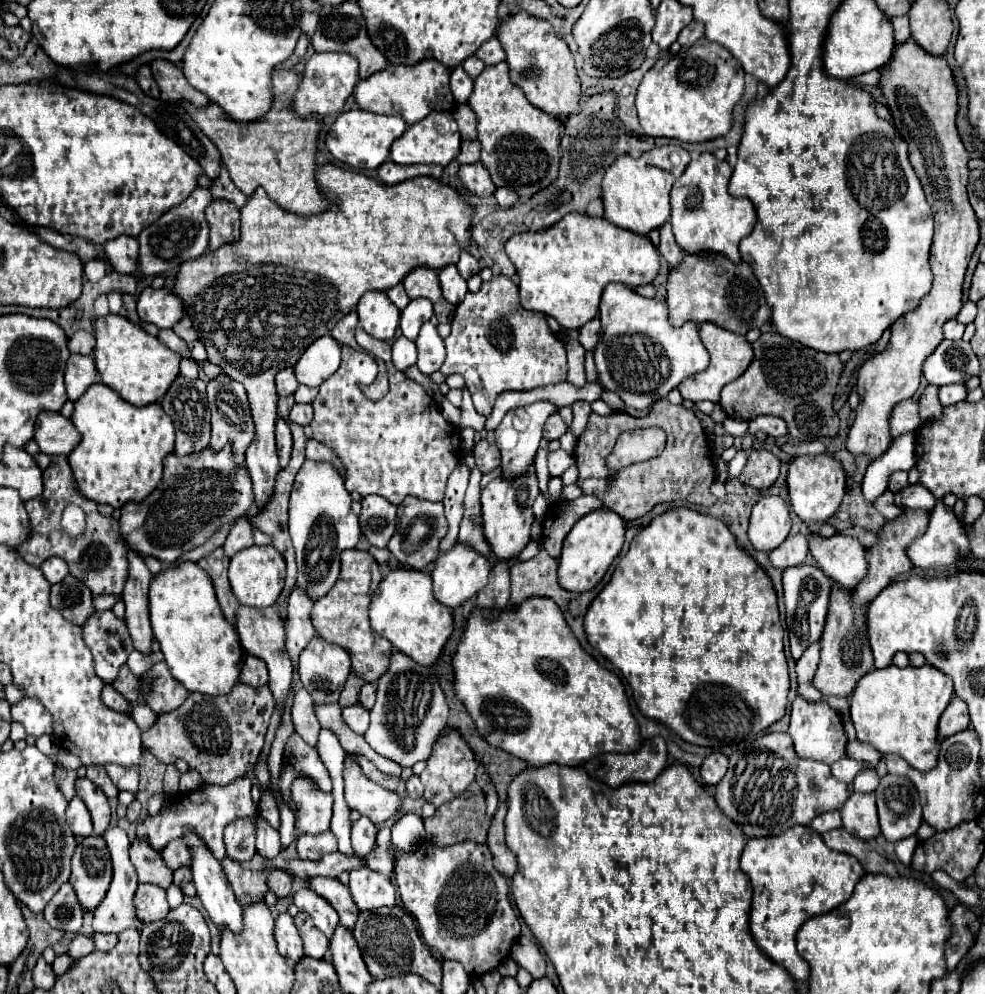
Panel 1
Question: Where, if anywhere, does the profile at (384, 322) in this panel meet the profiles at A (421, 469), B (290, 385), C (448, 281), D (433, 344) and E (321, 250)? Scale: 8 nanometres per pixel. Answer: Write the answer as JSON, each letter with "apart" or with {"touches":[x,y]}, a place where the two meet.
{"A":{"touches":[371,335]},"B":"apart","C":"apart","D":"apart","E":{"touches":[365,293]}}

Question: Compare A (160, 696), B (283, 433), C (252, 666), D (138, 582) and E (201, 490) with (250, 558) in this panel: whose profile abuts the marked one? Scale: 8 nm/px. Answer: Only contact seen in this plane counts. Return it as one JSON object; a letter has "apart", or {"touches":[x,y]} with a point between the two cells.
{"A":"apart","B":"apart","C":"apart","D":"apart","E":"apart"}

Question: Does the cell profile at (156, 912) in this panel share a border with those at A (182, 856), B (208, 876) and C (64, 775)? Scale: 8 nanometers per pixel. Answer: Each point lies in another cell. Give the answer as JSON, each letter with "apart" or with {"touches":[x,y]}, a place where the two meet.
{"A":"apart","B":"apart","C":"apart"}

